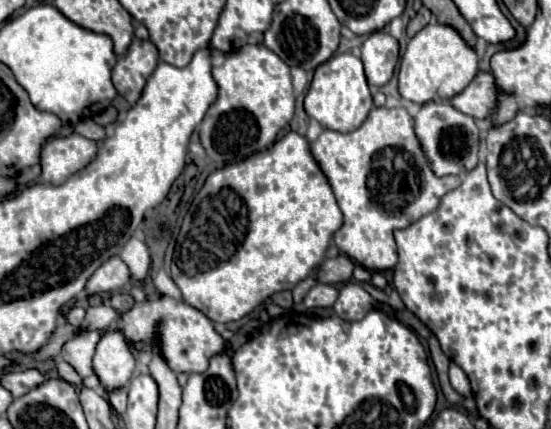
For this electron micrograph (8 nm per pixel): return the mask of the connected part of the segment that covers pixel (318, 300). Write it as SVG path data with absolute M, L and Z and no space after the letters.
M316 284L302 302L302 308L328 308L334 304L334 286Z

